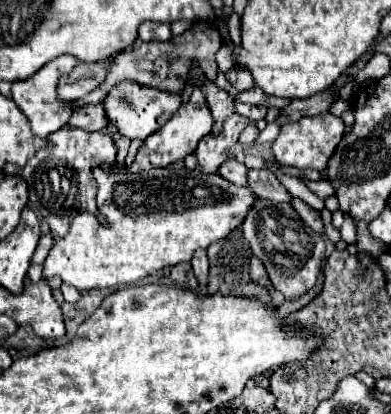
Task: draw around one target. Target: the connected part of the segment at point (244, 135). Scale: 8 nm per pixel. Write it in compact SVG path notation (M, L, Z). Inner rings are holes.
M250 123L250 125L240 133L240 139L238 139L238 141L240 141L242 145L252 145L252 143L256 141L256 137L258 137L258 135L260 135L258 127L256 127L254 123Z

